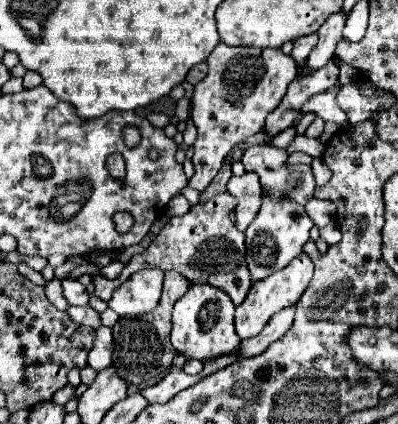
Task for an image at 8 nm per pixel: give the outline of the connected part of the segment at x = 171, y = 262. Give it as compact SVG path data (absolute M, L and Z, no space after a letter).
M228 192L214 196L206 202L198 202L196 206L190 208L188 214L184 216L174 216L154 238L150 248L142 254L136 254L122 270L122 274L114 280L94 276L94 294L98 298L109 301L116 288L128 280L134 272L142 268L162 268L164 272L174 270L182 278L186 278L190 284L210 284L214 288L224 290L234 306L242 304L252 280L250 272L246 268L246 258L244 258L244 232L240 232L234 222L230 220L230 212L236 208L238 200L232 198Z

